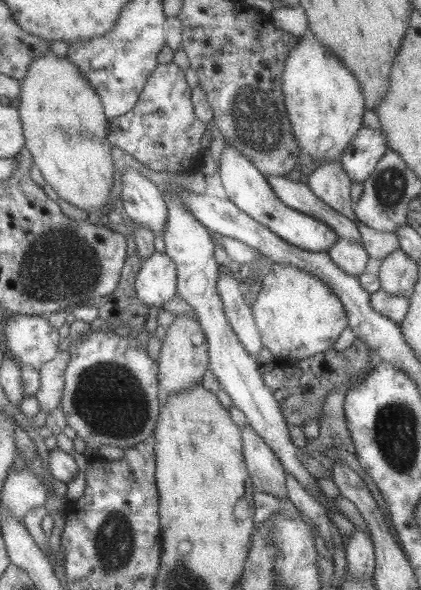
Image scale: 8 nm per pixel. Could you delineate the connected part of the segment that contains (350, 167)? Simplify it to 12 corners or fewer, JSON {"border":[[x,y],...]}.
{"border":[[360,127],[340,155],[350,182],[364,182],[386,152],[382,129]]}

